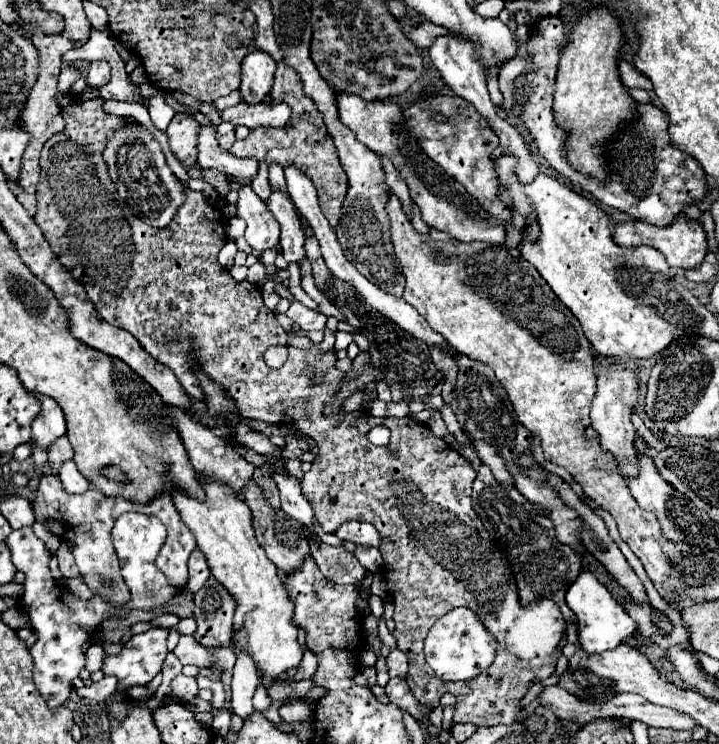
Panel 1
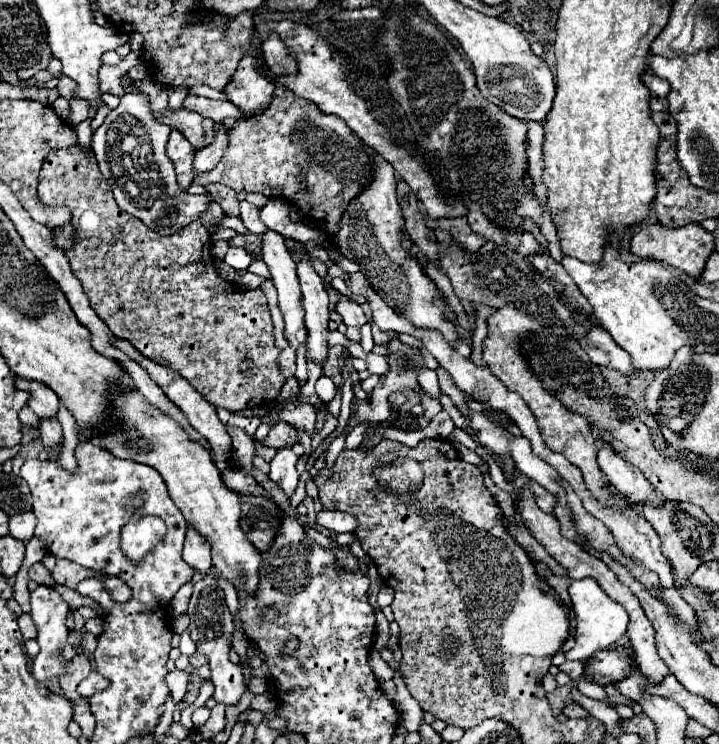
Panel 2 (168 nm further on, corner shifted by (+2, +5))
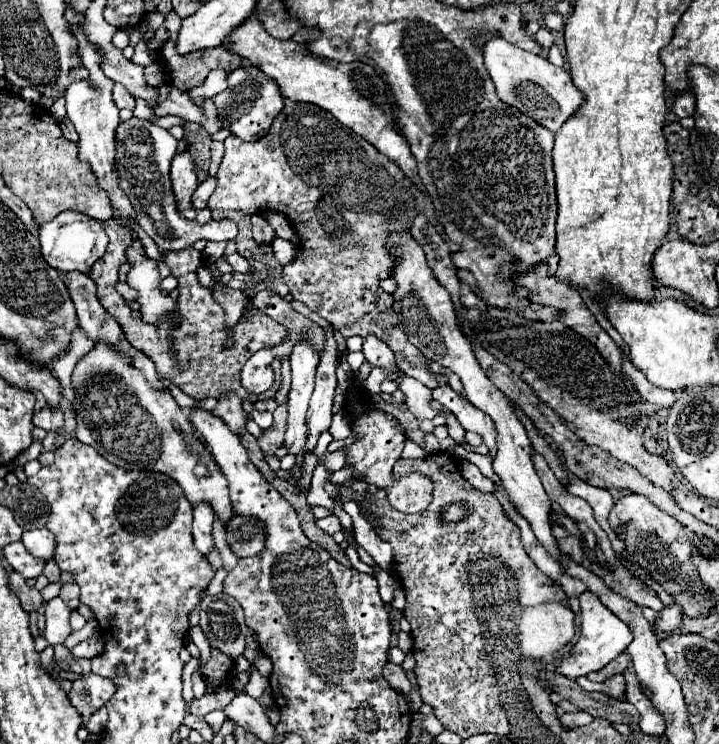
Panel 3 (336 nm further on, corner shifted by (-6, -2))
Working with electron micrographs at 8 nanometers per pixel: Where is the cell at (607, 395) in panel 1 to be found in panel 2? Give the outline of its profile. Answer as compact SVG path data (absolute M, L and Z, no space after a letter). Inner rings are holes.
M600 432L598 466L608 478L608 482L620 494L624 494L630 502L634 504L660 504L662 502L658 492L646 480L646 476L628 460L624 460L608 440L604 440L604 432Z

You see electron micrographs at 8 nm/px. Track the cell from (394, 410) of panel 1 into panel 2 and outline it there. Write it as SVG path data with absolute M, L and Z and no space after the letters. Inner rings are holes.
M358 422L354 426L354 430L350 430L348 438L346 438L346 446L344 448L358 448L366 436L366 430L370 430L372 424L370 422Z

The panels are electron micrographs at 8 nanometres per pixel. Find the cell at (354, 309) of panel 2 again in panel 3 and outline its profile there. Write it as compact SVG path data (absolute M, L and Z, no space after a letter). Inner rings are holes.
M368 335L368 337L364 339L362 353L364 353L366 361L368 361L372 367L382 367L382 369L388 371L388 375L400 375L400 373L402 373L402 371L398 369L398 365L396 365L394 353L390 351L390 347L388 347L384 341Z

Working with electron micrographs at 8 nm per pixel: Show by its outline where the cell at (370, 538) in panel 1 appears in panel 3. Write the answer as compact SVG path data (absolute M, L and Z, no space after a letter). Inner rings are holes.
M328 515L324 519L316 519L316 525L326 531L328 535L334 535L336 531L342 531L342 525L340 525L340 519L336 515Z

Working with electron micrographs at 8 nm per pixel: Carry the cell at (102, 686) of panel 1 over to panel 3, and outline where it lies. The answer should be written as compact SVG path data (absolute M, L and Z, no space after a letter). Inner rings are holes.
M90 673L88 677L78 677L72 683L72 691L68 695L70 703L76 707L76 711L82 715L84 725L88 723L90 715L96 713L104 703L114 695L114 683L106 677Z

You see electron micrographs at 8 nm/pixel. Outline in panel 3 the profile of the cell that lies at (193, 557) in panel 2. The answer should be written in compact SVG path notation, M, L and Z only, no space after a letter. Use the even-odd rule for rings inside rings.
M202 501L194 505L194 527L192 527L192 537L194 545L200 553L208 555L214 547L212 543L212 523L214 523L214 509L210 503Z

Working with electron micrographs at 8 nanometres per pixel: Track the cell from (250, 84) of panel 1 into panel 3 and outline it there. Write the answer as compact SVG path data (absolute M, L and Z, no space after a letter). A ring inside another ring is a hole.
M244 65L238 67L228 75L228 87L212 97L218 117L222 123L222 129L228 129L234 137L242 141L256 141L258 137L264 137L274 121L274 117L282 111L284 107L284 97L280 95L278 83L264 75L258 67L254 65Z

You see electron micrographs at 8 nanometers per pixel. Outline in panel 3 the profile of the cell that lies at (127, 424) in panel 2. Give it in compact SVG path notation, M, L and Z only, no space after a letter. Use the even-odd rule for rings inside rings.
M96 341L94 347L76 363L72 371L72 387L78 441L92 445L116 467L150 469L170 475L184 489L190 503L210 501L216 517L224 525L234 517L228 497L228 481L218 471L212 455L200 443L194 445L194 451L186 449L184 435L192 433L192 425L168 387L152 387L132 365L130 357L122 355L106 341ZM198 461L210 465L210 477L198 477L194 473Z

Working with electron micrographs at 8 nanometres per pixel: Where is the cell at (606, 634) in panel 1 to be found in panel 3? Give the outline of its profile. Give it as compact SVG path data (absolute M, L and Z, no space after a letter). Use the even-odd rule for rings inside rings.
M584 591L578 597L578 601L580 601L580 611L582 611L580 637L574 643L572 651L568 655L564 655L560 665L556 667L556 673L564 675L568 679L578 679L592 671L600 671L604 665L608 665L612 659L616 659L632 643L630 629L622 621L618 621L618 617L614 617L612 611L608 607L604 607L594 593Z

